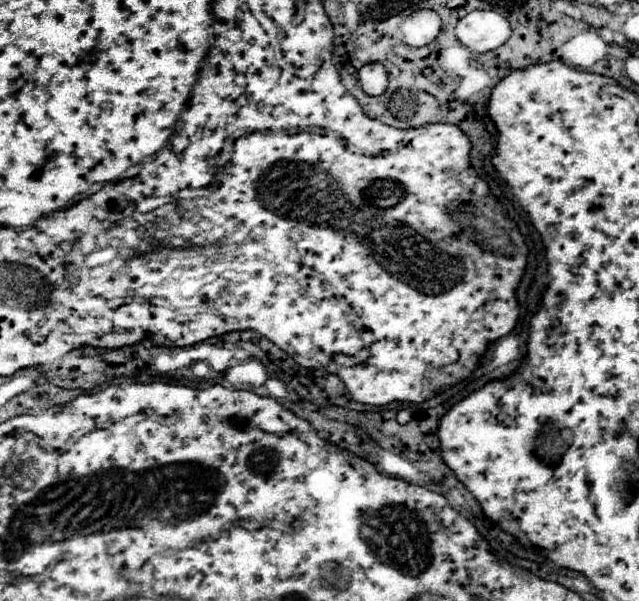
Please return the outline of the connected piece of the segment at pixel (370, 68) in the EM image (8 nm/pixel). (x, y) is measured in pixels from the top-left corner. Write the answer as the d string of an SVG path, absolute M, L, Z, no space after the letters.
M369 63L359 69L359 83L367 95L381 95L387 89L387 73L381 63Z

